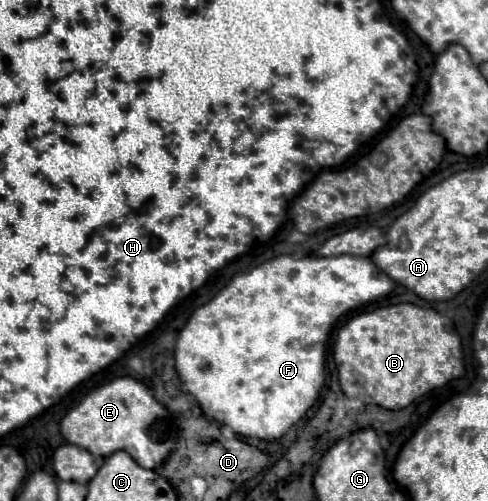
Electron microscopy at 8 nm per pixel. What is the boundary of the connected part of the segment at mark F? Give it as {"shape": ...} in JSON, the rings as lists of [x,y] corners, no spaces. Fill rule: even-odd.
{"shape":[[[281,255],[281,257],[275,257],[271,261],[265,261],[263,265],[255,267],[247,273],[239,273],[209,303],[195,309],[195,313],[189,317],[187,325],[179,333],[179,339],[177,339],[177,345],[175,345],[175,369],[179,373],[183,391],[195,397],[195,401],[199,403],[199,407],[203,409],[207,419],[211,419],[219,425],[231,427],[233,433],[237,433],[241,437],[257,437],[257,439],[267,439],[267,441],[281,439],[287,433],[287,429],[291,425],[295,425],[307,413],[307,409],[319,399],[319,393],[321,393],[323,383],[325,383],[323,361],[325,361],[325,341],[329,337],[329,329],[335,325],[335,321],[343,313],[347,313],[351,309],[357,309],[357,307],[361,307],[369,301],[375,301],[379,297],[385,297],[393,287],[395,287],[395,283],[381,269],[377,269],[369,257],[355,257],[355,255],[301,257],[301,259],[295,259],[291,255]]]}

